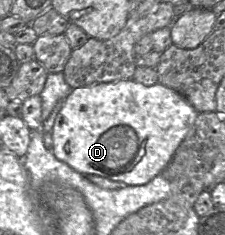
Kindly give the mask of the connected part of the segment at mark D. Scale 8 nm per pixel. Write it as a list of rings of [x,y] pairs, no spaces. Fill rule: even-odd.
[[[133,79],[119,80],[110,83],[99,83],[88,87],[75,88],[69,96],[62,102],[62,107],[58,112],[51,131],[53,139],[54,156],[69,165],[72,169],[85,176],[98,176],[111,181],[123,182],[126,185],[144,185],[159,175],[172,160],[177,148],[184,140],[189,130],[193,126],[198,112],[194,107],[176,91],[161,84],[145,86],[137,83]]]

